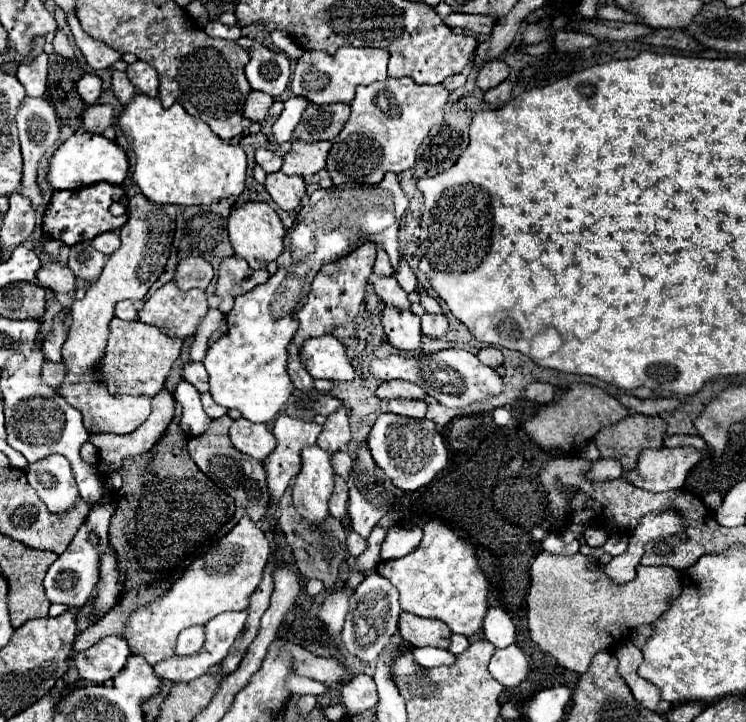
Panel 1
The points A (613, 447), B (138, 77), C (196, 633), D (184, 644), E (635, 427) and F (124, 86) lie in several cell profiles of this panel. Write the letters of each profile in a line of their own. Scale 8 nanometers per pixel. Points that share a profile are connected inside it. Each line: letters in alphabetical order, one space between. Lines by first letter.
A E
B
C D
F

